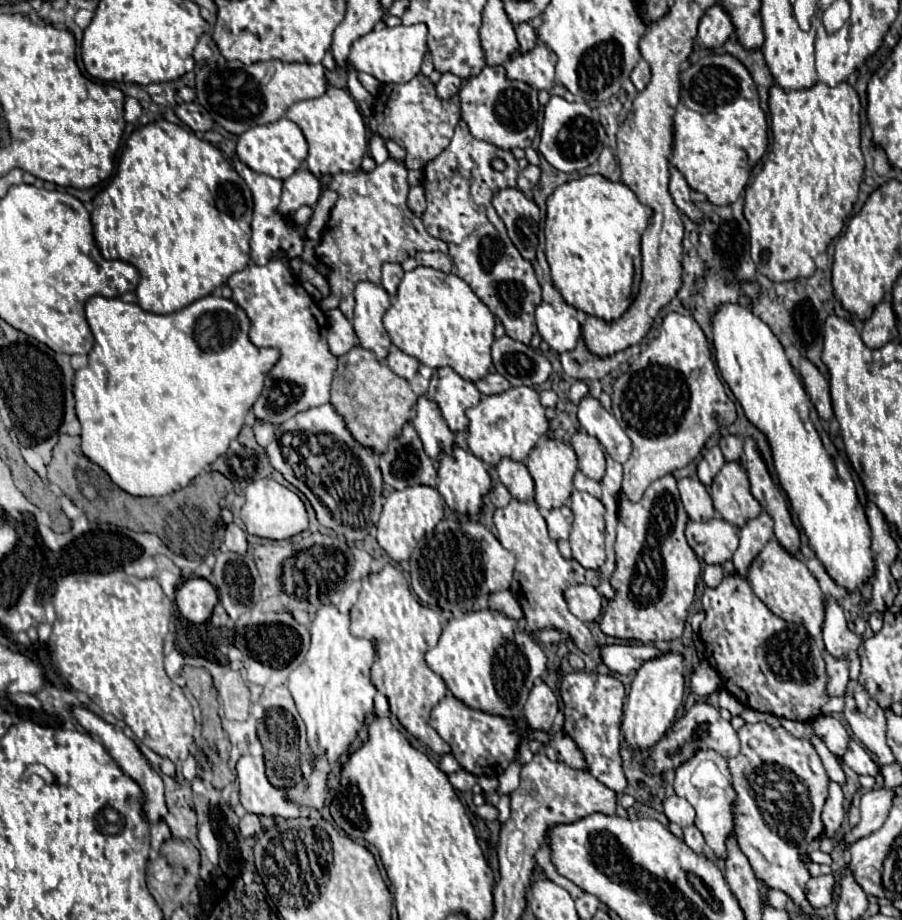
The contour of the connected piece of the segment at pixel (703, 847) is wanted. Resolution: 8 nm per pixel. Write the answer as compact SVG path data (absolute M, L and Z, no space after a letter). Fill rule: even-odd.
M687 827L687 829L683 829L683 831L685 831L683 841L685 841L693 851L707 855L707 843L705 843L705 839L703 839L701 831L699 831L697 827Z

